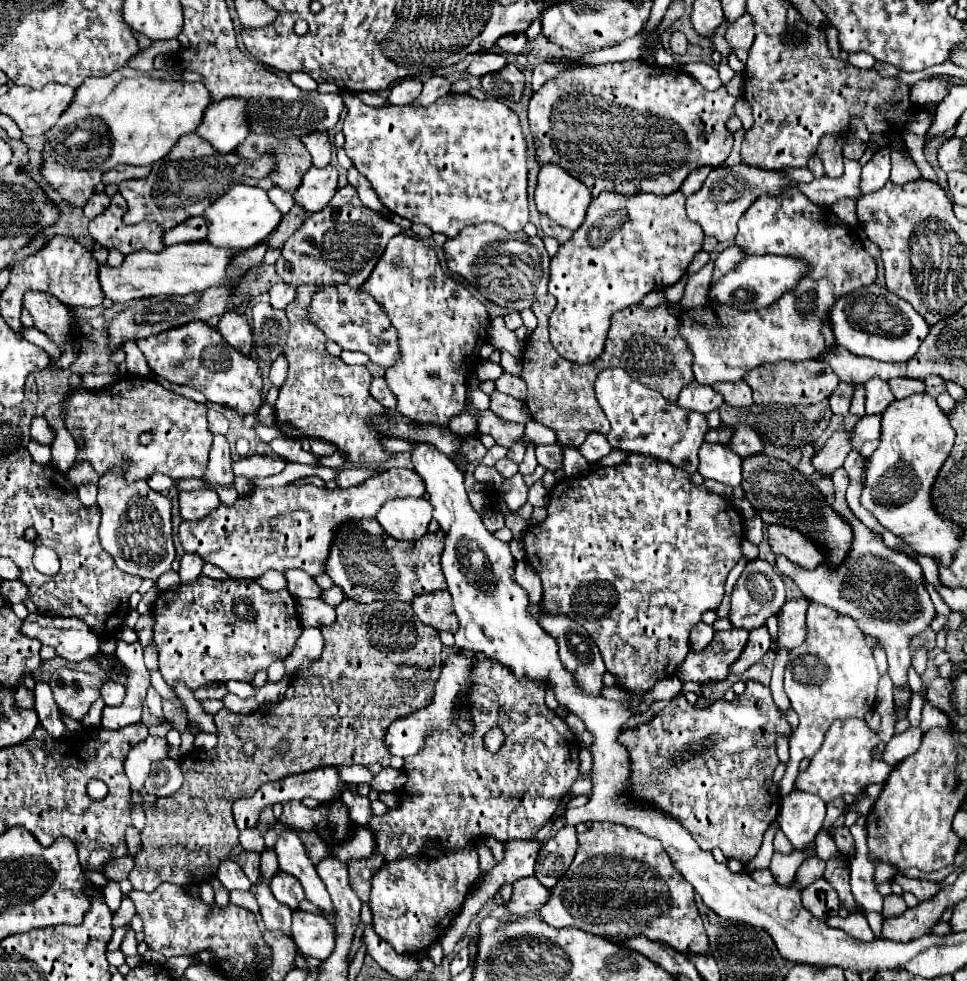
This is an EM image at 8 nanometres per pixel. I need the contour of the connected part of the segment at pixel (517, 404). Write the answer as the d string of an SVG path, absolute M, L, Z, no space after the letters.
M497 390L490 395L490 409L504 421L514 423L528 423L532 417L528 413L528 407L522 399L514 399L510 395L504 395Z

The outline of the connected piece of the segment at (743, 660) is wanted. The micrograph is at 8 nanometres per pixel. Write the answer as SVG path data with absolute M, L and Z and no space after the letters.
M766 627L752 629L746 649L742 651L742 657L732 665L732 673L744 673L754 663L758 663L770 649L770 633Z

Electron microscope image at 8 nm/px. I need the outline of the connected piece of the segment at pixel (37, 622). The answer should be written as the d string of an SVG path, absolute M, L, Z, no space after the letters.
M30 613L22 621L22 633L56 649L66 661L84 661L100 653L98 635L76 617L46 617Z

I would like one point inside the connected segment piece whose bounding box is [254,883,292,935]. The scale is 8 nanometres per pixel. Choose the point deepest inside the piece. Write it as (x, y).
(276, 916)

